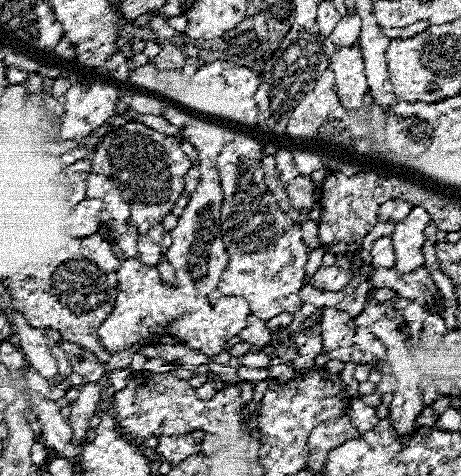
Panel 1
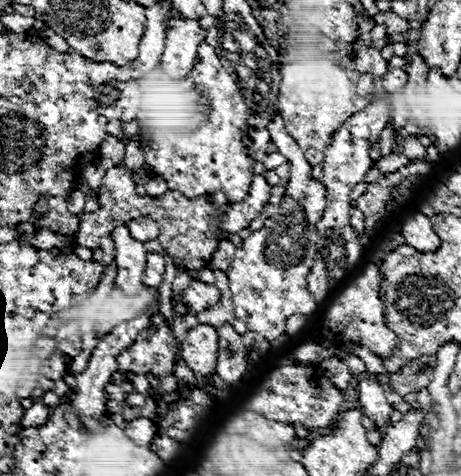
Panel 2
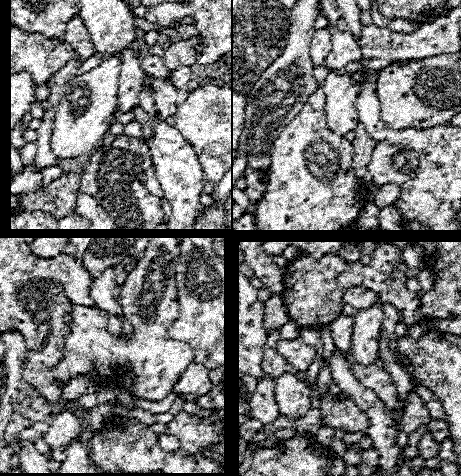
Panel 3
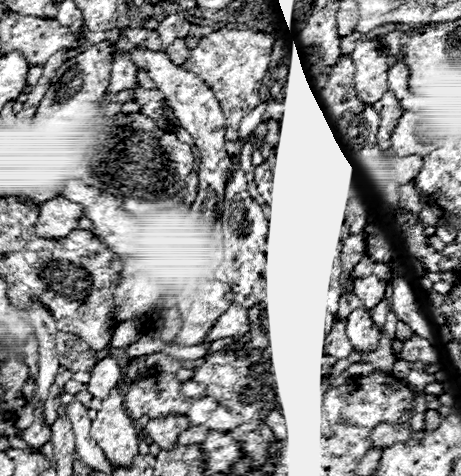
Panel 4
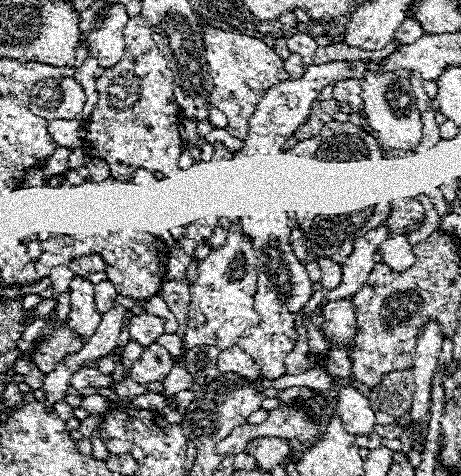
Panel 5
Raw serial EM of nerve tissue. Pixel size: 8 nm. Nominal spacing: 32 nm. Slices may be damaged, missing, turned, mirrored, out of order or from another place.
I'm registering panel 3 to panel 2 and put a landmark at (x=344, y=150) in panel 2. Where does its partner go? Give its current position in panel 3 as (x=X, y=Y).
(x=181, y=169)

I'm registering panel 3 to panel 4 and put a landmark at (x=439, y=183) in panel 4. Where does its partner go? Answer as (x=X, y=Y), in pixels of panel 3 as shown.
(x=416, y=212)

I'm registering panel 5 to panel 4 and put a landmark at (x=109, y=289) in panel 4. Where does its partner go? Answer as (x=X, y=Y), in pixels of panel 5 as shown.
(x=364, y=322)

